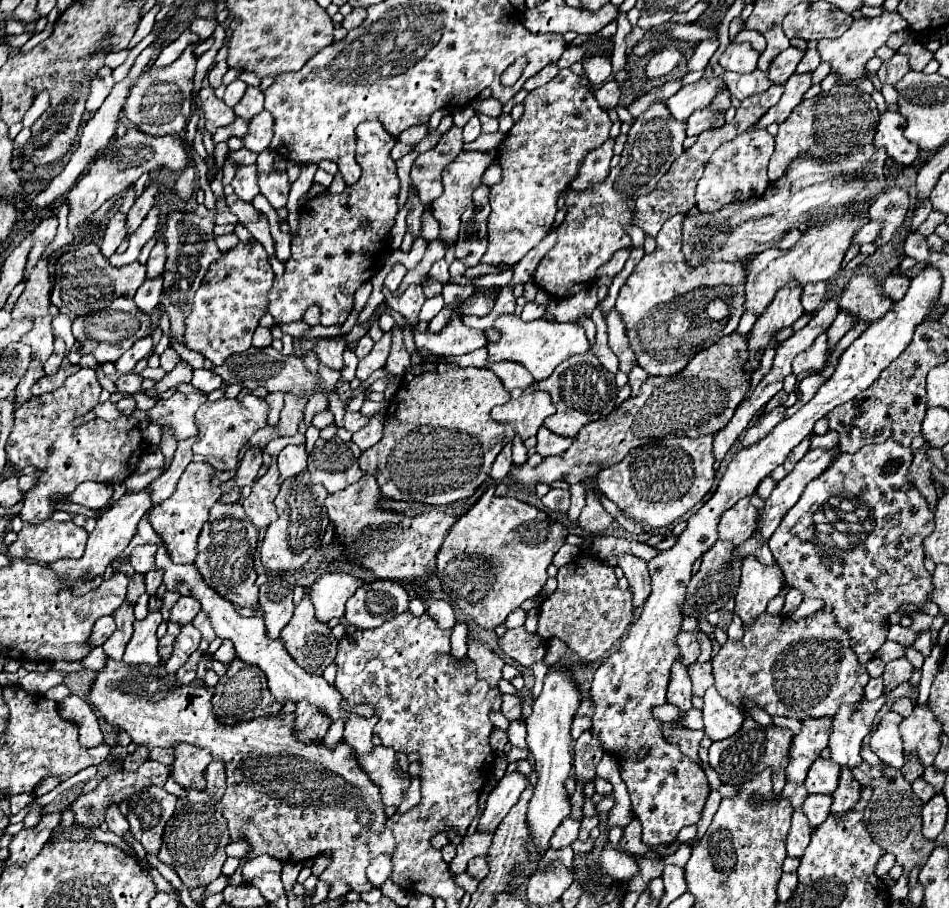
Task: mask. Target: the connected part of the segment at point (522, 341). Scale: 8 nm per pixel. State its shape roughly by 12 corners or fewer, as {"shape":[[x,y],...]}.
{"shape":[[501,315],[489,359],[547,379],[595,347],[575,323]]}

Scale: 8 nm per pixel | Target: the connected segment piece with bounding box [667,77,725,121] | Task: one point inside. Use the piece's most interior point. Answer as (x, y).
(690, 98)

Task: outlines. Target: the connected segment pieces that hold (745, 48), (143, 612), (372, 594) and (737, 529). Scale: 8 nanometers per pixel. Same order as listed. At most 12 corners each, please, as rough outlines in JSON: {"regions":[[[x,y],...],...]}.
{"regions":[[[731,43],[719,57],[727,71],[751,73],[759,51]],[[143,593],[135,607],[135,621],[141,621],[147,617],[147,603],[149,595]],[[397,581],[361,585],[347,601],[345,621],[373,629],[407,611]],[[745,497],[721,515],[719,539],[737,547],[753,535],[757,511]]]}

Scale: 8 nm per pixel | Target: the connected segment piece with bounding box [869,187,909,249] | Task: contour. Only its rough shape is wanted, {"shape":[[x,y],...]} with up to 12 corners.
{"shape":[[897,187],[869,207],[869,221],[883,223],[879,249],[903,225],[909,195]]}

